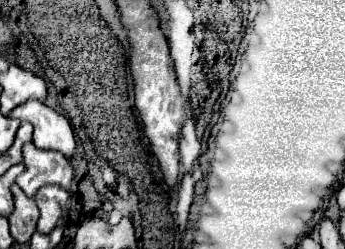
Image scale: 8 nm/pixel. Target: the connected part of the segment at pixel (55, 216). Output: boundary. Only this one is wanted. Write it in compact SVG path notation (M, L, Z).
M44 185L36 191L34 201L40 209L40 219L36 229L40 233L50 233L58 225L58 221L68 211L68 199L70 199L70 193L58 185Z

